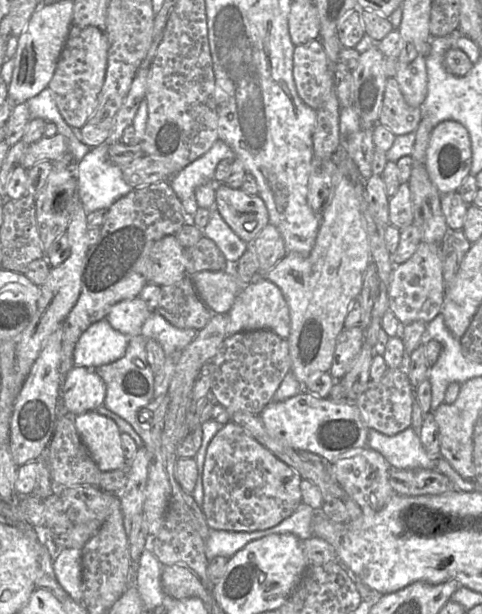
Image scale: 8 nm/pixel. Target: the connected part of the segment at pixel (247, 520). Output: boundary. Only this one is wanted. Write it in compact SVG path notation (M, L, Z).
M229 421L210 441L203 466L201 510L210 529L253 532L269 529L289 517L302 503L300 475Z

